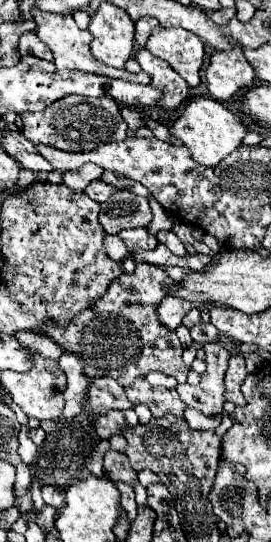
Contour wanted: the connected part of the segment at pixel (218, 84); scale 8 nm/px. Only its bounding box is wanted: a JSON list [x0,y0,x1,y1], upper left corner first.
[207,44,255,102]

